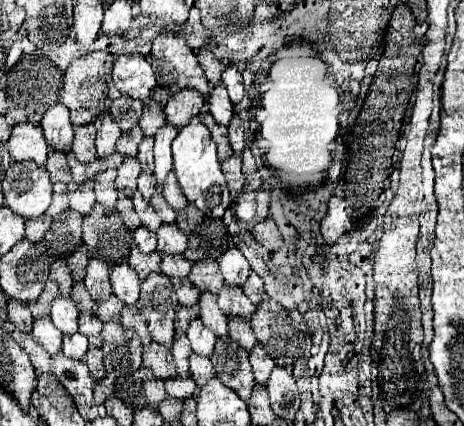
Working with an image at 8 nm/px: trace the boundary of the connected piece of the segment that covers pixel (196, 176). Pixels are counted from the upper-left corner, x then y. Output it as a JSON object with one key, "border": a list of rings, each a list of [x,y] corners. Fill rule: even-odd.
{"border":[[[194,117],[186,127],[178,131],[172,143],[172,155],[174,155],[174,173],[188,203],[200,209],[204,215],[220,219],[226,207],[232,203],[232,199],[226,189],[224,175],[220,171],[220,161],[216,157],[216,143],[212,141],[210,131],[198,117]]]}

